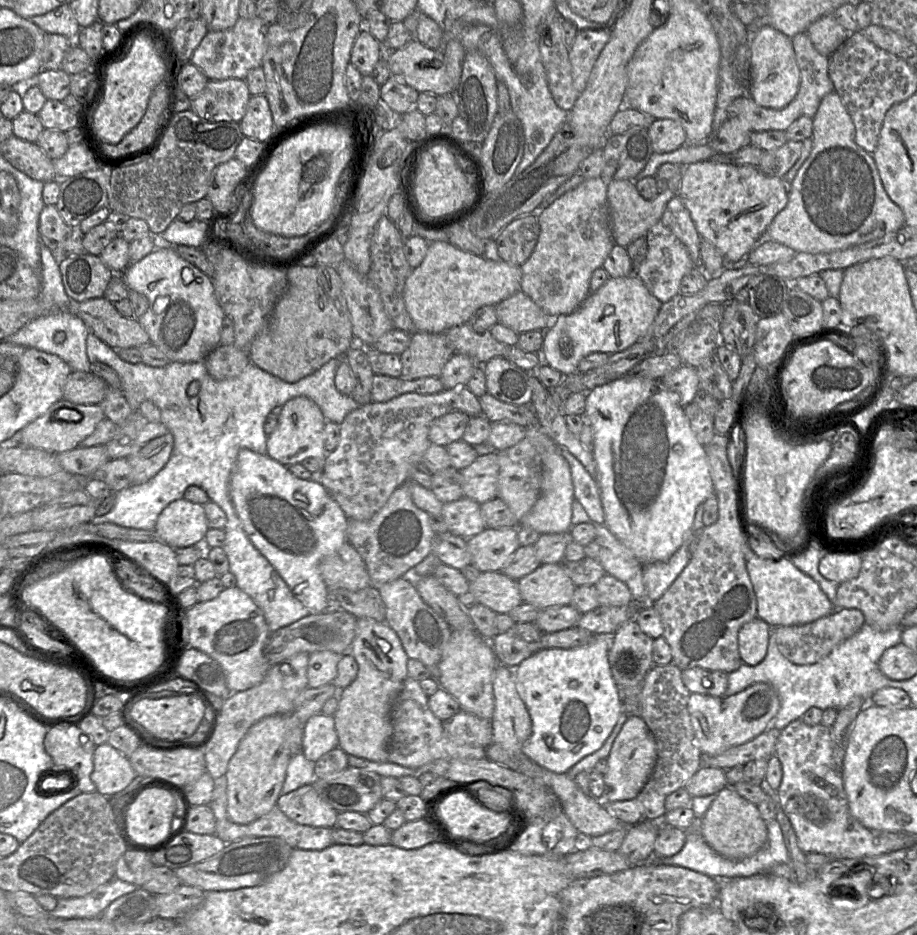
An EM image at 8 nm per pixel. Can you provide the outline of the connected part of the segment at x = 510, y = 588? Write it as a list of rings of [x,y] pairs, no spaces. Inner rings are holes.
[[[501,571],[482,572],[475,581],[469,582],[468,591],[475,596],[479,604],[490,608],[495,613],[508,614],[523,603],[518,581],[511,579]]]

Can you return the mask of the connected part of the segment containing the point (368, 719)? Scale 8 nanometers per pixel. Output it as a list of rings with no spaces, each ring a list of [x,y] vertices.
[[[358,618],[350,653],[358,664],[355,680],[338,692],[338,708],[333,715],[338,747],[346,754],[377,763],[388,762],[392,736],[391,710],[408,677],[407,656],[400,638],[385,622]]]

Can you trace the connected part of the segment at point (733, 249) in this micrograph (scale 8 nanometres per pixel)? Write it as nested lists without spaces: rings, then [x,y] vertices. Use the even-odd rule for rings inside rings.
[[[709,159],[687,165],[677,195],[690,213],[698,234],[712,243],[726,264],[746,258],[757,245],[774,217],[788,203],[788,186],[783,178],[770,177],[750,165]]]

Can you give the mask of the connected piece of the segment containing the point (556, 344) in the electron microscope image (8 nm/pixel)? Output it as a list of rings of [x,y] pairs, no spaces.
[[[635,274],[609,277],[573,313],[562,314],[552,320],[544,332],[543,346],[537,353],[541,353],[543,363],[564,376],[573,374],[578,370],[579,362],[587,355],[593,352],[621,352],[645,336],[660,306],[661,303]]]

